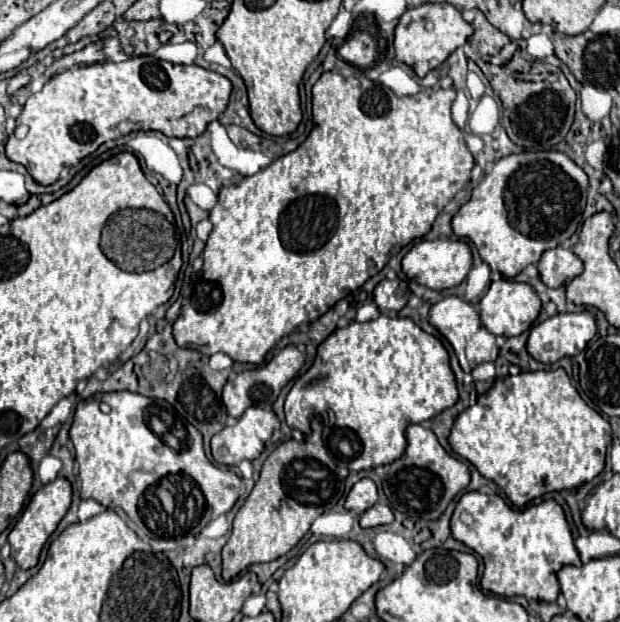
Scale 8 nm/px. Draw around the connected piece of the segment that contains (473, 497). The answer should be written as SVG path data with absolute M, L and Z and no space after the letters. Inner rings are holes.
M467 492L461 496L451 516L451 536L483 558L483 590L489 590L497 596L525 596L529 600L555 602L559 596L557 570L561 570L565 564L581 566L565 512L555 500L543 500L541 504L533 504L527 508L511 508L499 494Z

